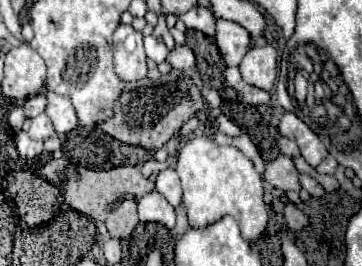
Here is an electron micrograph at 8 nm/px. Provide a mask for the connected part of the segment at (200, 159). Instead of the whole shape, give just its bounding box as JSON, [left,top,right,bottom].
[176,135,268,241]

